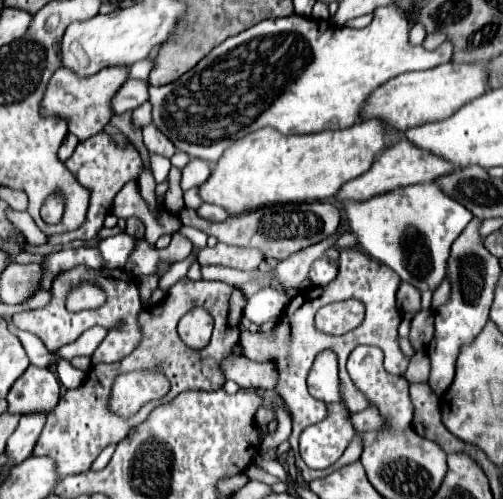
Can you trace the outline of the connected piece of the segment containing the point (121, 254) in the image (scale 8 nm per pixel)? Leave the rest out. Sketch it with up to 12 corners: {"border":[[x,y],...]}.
{"border":[[126,232],[104,238],[98,250],[104,268],[124,268],[134,248]]}

